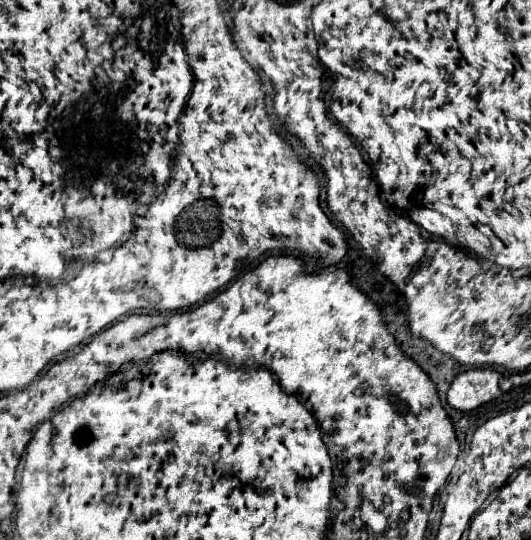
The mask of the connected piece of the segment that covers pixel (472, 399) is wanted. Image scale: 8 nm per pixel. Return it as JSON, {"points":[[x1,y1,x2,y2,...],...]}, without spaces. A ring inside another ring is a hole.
{"points":[[477,368,467,370,449,386,447,392,447,404,459,412,471,412,481,404,487,404,495,398,499,398,503,392,499,388,501,374,489,368]]}

